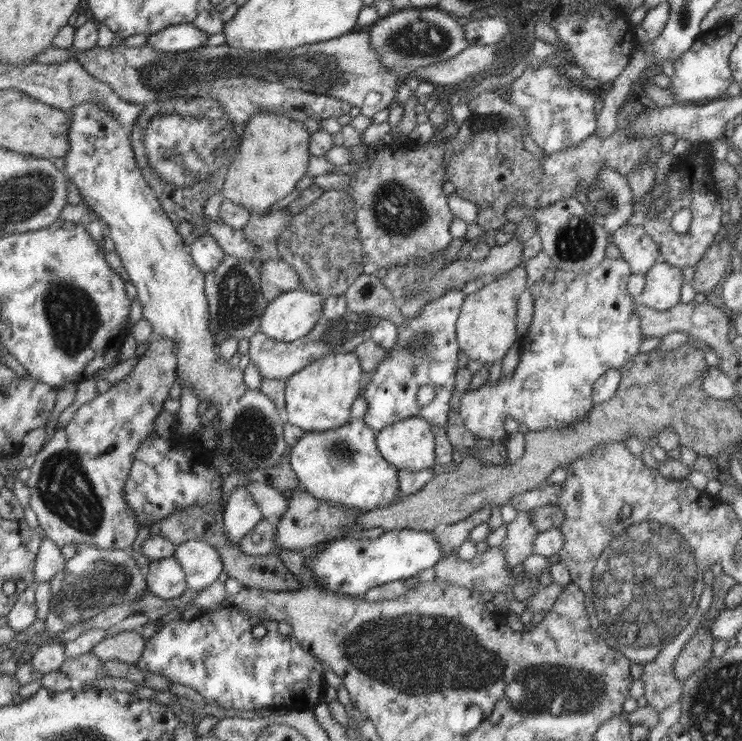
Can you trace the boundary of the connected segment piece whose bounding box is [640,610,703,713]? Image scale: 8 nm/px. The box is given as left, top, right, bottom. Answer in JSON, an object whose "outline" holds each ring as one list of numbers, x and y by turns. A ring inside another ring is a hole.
{"outline":[[695,610,686,628,674,639,662,647,654,659,641,663,644,681,644,696,647,704,654,707,659,713,672,702,680,700,682,694,682,680,674,676,673,666,682,647,695,633,696,626,702,620,702,613]]}

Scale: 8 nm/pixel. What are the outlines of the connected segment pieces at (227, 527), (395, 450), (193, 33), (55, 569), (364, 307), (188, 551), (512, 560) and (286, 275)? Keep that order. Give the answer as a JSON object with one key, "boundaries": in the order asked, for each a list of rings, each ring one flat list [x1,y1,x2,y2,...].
{"boundaries":[[[244,487,232,490,223,512,223,528,233,543,239,543,263,518,260,508]],[[423,418,399,420,376,435,381,456,399,470,418,472,434,467,435,434]],[[187,23,153,33,145,46,164,52,186,52,207,44,209,37,192,23]],[[42,535,35,560,34,584,51,582,56,574,64,570,65,561,61,547,47,536]],[[362,273,345,290,344,296,348,311,368,313,391,320,398,328,409,321,400,313,399,306,395,303,396,295,375,274]],[[186,540,177,545,173,556,184,569,187,590,201,592,219,581,223,562,219,552,202,540]],[[519,512,506,528,507,535,498,547,504,551,507,567,511,570,514,566,522,564,534,552,537,530,530,522,529,512]],[[282,259,279,262,274,260,263,261,259,268,259,278,261,280,261,291,267,301,274,300,282,292,288,292,300,288,300,279,297,272]]]}

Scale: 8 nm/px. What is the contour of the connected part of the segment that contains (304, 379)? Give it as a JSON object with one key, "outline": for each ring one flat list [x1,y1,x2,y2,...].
{"outline":[[354,352,315,360,287,378,285,384,286,422,306,431,328,431,344,426,352,418,350,408,359,396,364,372]]}

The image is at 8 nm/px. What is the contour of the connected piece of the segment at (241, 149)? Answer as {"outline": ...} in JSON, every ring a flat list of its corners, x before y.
{"outline":[[270,113,251,116,239,146,226,150,222,166,228,166,228,170,221,193,251,214,267,212,275,202,296,189,296,184,307,174,310,137,303,123,287,116]]}

